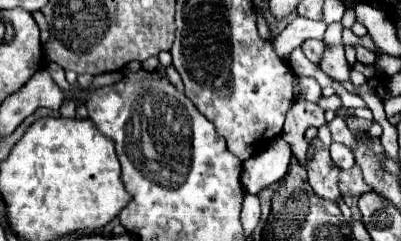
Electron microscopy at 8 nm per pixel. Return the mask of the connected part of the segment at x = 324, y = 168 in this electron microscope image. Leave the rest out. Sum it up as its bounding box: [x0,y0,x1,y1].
[306,139,342,203]

